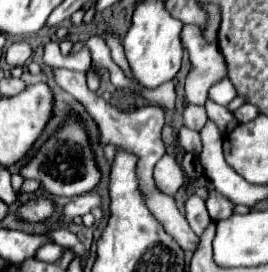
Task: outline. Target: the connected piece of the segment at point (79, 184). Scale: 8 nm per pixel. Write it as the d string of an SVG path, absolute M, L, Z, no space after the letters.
M69 120L69 124L61 132L57 132L53 138L49 138L35 152L35 156L21 168L21 176L39 180L41 186L55 196L73 198L93 190L95 184L99 182L99 170L93 160L93 152L89 150L89 140L83 126L77 120Z

